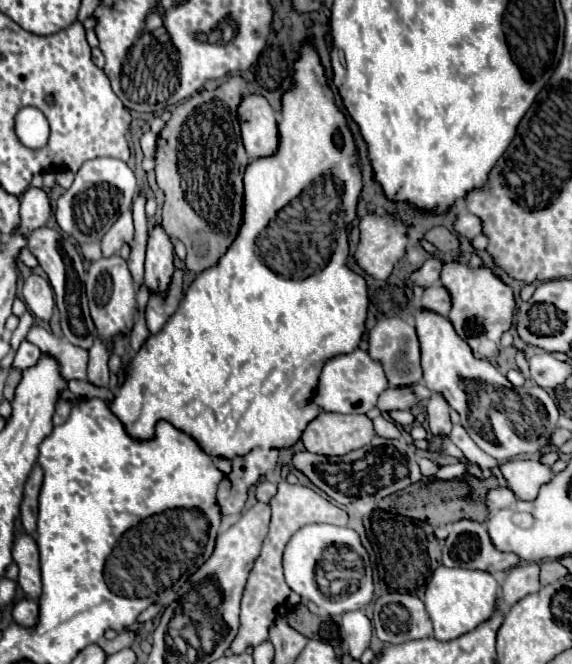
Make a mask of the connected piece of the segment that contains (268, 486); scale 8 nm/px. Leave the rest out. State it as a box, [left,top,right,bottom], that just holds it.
[256,481,276,501]

